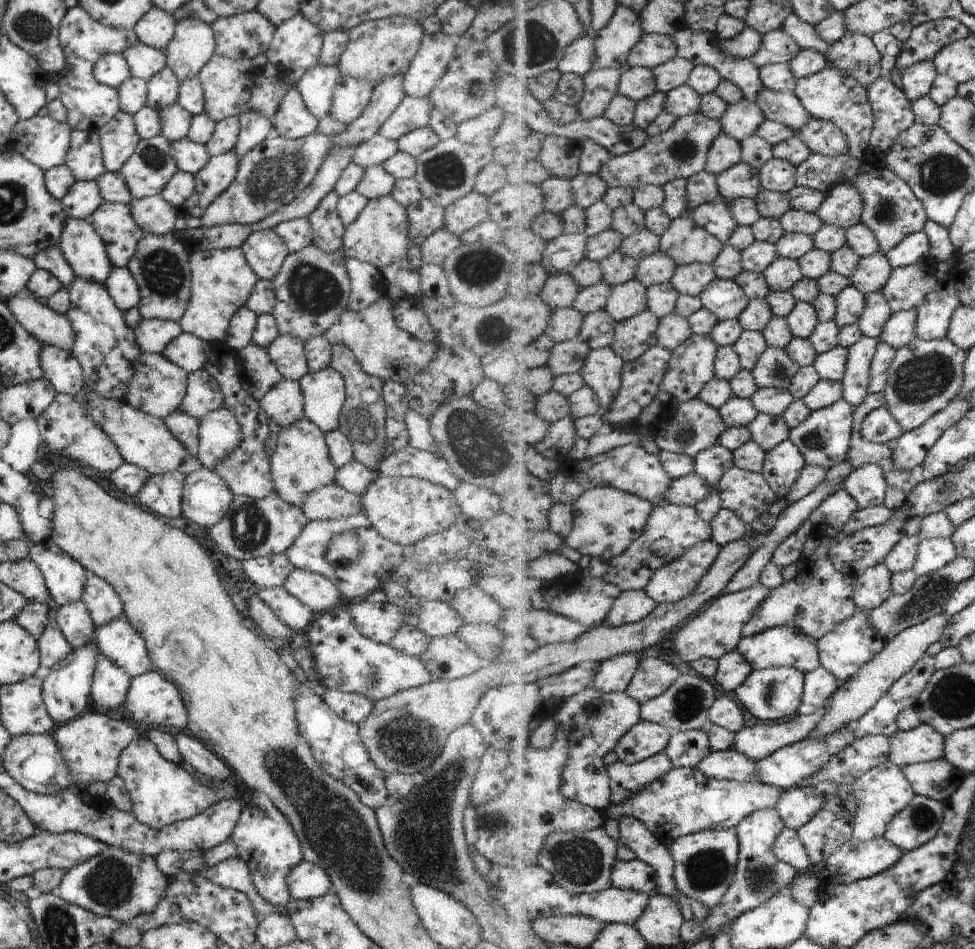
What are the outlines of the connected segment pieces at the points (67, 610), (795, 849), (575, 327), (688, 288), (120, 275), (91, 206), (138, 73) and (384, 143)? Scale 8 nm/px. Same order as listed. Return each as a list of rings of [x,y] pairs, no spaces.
[[[81,600],[57,607],[56,620],[64,638],[74,649],[94,638],[96,626]]]
[[[786,827],[785,832],[778,839],[777,848],[774,850],[778,858],[795,866],[800,872],[808,872],[814,865],[799,831],[790,827]]]
[[[574,307],[558,309],[552,315],[546,332],[558,344],[578,339],[587,315]]]
[[[692,263],[680,265],[672,281],[682,295],[700,297],[718,277],[713,265]]]
[[[113,267],[110,276],[104,281],[104,285],[114,304],[122,312],[137,308],[140,289],[128,267],[123,269]]]
[[[95,180],[74,181],[59,201],[68,217],[86,220],[98,206],[105,202]]]
[[[136,41],[132,46],[123,48],[121,55],[126,59],[131,76],[140,77],[146,82],[167,65],[165,54],[160,49],[142,41]]]
[[[376,133],[370,140],[361,142],[356,148],[353,162],[366,167],[383,165],[396,151],[397,141],[390,140],[380,133]]]

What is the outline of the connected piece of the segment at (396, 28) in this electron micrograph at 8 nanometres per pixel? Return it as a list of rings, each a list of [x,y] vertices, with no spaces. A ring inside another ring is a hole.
[[[400,15],[368,21],[347,30],[348,42],[339,58],[337,69],[344,77],[367,82],[373,87],[384,79],[403,75],[417,55],[422,37],[425,35],[421,22]]]

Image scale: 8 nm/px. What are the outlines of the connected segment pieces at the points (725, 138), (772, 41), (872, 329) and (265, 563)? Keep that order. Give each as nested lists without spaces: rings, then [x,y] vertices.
[[[723,132],[710,149],[707,170],[713,175],[719,176],[724,171],[742,163],[743,156],[743,143]]]
[[[784,28],[763,35],[763,45],[752,60],[761,69],[776,63],[791,63],[801,52],[802,47]]]
[[[883,291],[867,295],[865,313],[862,315],[861,323],[863,333],[866,336],[881,338],[886,323],[894,314],[889,299]]]
[[[271,554],[265,557],[252,557],[242,561],[244,572],[248,578],[262,589],[282,587],[295,566],[286,555]]]

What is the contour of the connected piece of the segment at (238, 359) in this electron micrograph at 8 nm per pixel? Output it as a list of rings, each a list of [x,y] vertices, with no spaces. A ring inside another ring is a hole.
[[[250,343],[235,353],[235,363],[242,390],[259,400],[283,379],[278,367],[268,356],[267,349]]]

